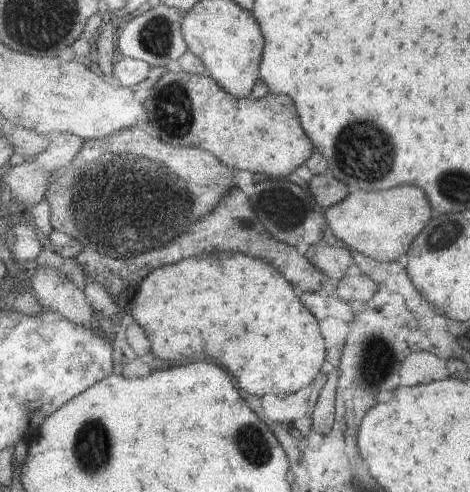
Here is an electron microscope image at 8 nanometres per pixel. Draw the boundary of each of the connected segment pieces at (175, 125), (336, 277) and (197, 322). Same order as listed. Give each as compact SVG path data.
M167 72L159 79L145 108L149 110L151 126L161 132L161 140L175 146L203 146L227 166L236 171L248 170L256 178L283 179L306 164L316 151L299 122L293 98L275 94L267 98L235 98L207 74Z
M324 242L304 250L304 255L317 266L327 278L338 282L345 277L347 270L355 264L350 249L329 246Z
M219 252L189 257L151 271L131 297L128 320L137 321L145 330L155 358L179 362L195 354L205 354L229 368L249 394L259 398L265 394L290 395L308 389L328 358L320 320L298 294L297 288L273 264L243 253Z

